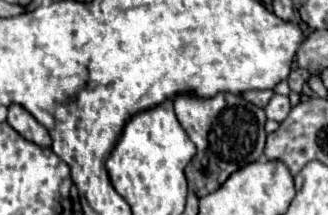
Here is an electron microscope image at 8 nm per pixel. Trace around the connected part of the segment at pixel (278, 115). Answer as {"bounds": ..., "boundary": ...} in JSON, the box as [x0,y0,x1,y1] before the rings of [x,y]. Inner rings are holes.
{"bounds":[264,94,290,122],"boundary":[[[274,94],[274,96],[272,96],[272,100],[266,104],[264,112],[266,112],[266,116],[268,116],[270,120],[282,122],[282,120],[288,116],[288,112],[290,112],[290,102],[288,102],[288,96]]]}

